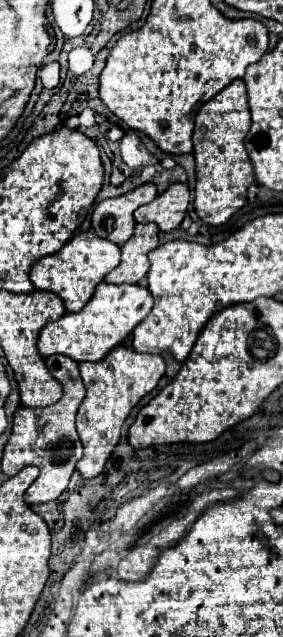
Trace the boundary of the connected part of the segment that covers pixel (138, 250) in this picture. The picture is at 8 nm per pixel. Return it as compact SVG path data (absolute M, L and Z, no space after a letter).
M136 224L132 238L122 246L122 260L120 264L106 274L104 282L108 284L136 284L140 278L146 276L150 262L148 252L158 246L158 226L148 224Z

